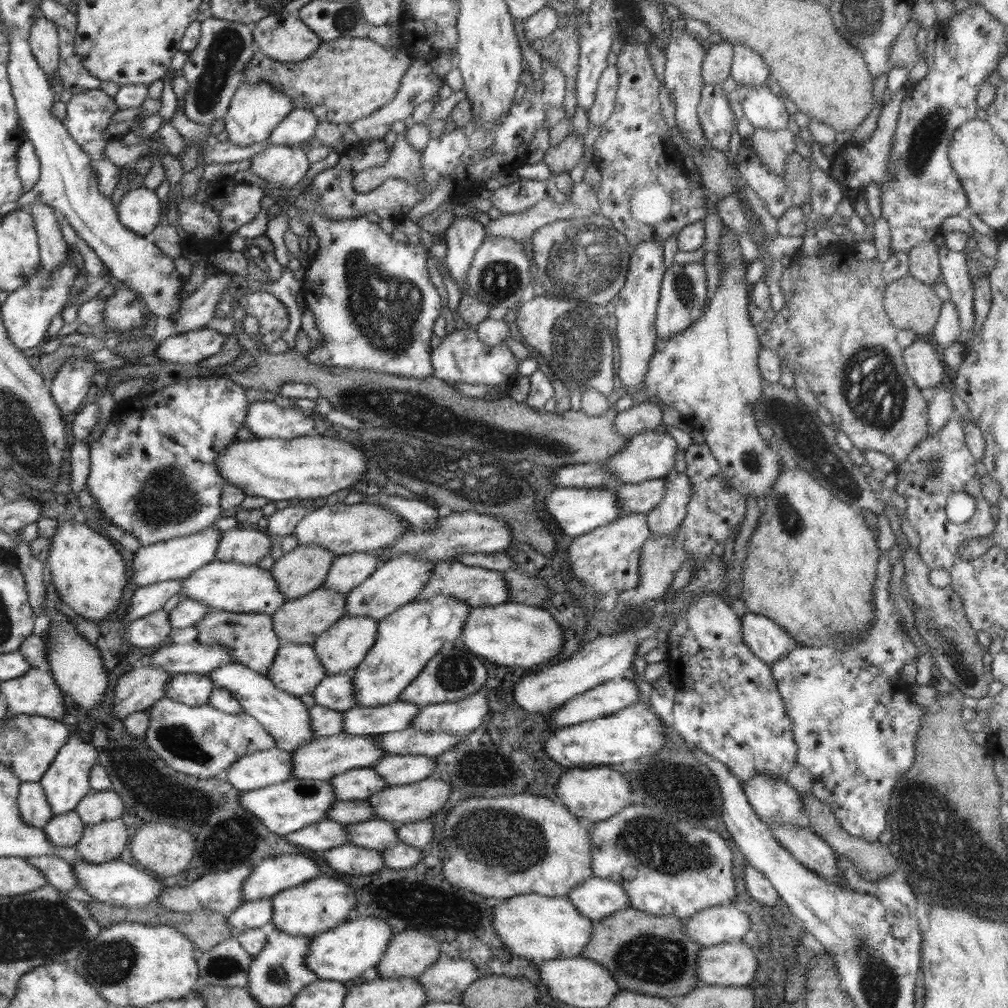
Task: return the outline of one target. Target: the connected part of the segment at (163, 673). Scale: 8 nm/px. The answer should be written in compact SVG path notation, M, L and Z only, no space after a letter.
M141 663L130 672L120 676L113 690L114 708L112 715L124 720L134 711L144 711L160 698L166 696L166 684L170 672L162 667Z

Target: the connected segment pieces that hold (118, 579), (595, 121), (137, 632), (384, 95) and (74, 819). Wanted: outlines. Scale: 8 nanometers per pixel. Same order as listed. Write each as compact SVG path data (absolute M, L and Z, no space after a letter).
M59 522L59 528L50 539L52 550L48 563L52 574L52 584L70 608L92 622L104 622L112 618L124 598L124 588L128 584L128 568L125 558L116 549L115 543L100 529L90 523Z
M612 62L608 66L597 83L596 98L590 105L588 112L588 122L592 125L602 125L614 112L616 106L616 93L619 86L619 73L616 64Z
M158 609L132 621L125 631L125 640L136 647L156 647L166 643L172 632L170 613Z
M343 37L337 40L324 41L319 50L307 60L301 62L282 63L273 60L255 46L253 60L247 64L244 72L244 81L255 84L260 80L266 80L281 89L287 96L292 97L292 105L296 109L313 111L319 122L330 121L331 123L345 126L359 118L368 116L382 106L390 104L398 93L402 78L410 69L414 58L409 55L404 47L394 50L386 50L382 45L371 39Z
M75 810L54 815L46 826L43 826L46 837L58 847L72 847L80 842L84 832L84 821Z

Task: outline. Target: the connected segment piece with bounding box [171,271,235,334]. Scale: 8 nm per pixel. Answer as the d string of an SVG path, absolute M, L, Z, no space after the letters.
M222 271L214 276L207 276L194 294L182 299L171 320L176 334L201 329L214 318L216 304L221 300L224 290L228 289L234 274Z

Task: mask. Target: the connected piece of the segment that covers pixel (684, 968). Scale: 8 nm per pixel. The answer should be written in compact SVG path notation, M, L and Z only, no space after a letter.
M630 906L614 912L608 918L592 923L594 923L592 940L584 948L581 956L607 968L622 990L632 990L646 996L674 1001L688 995L702 984L697 976L696 958L704 946L696 943L690 935L684 933L684 919L676 915L656 916Z

